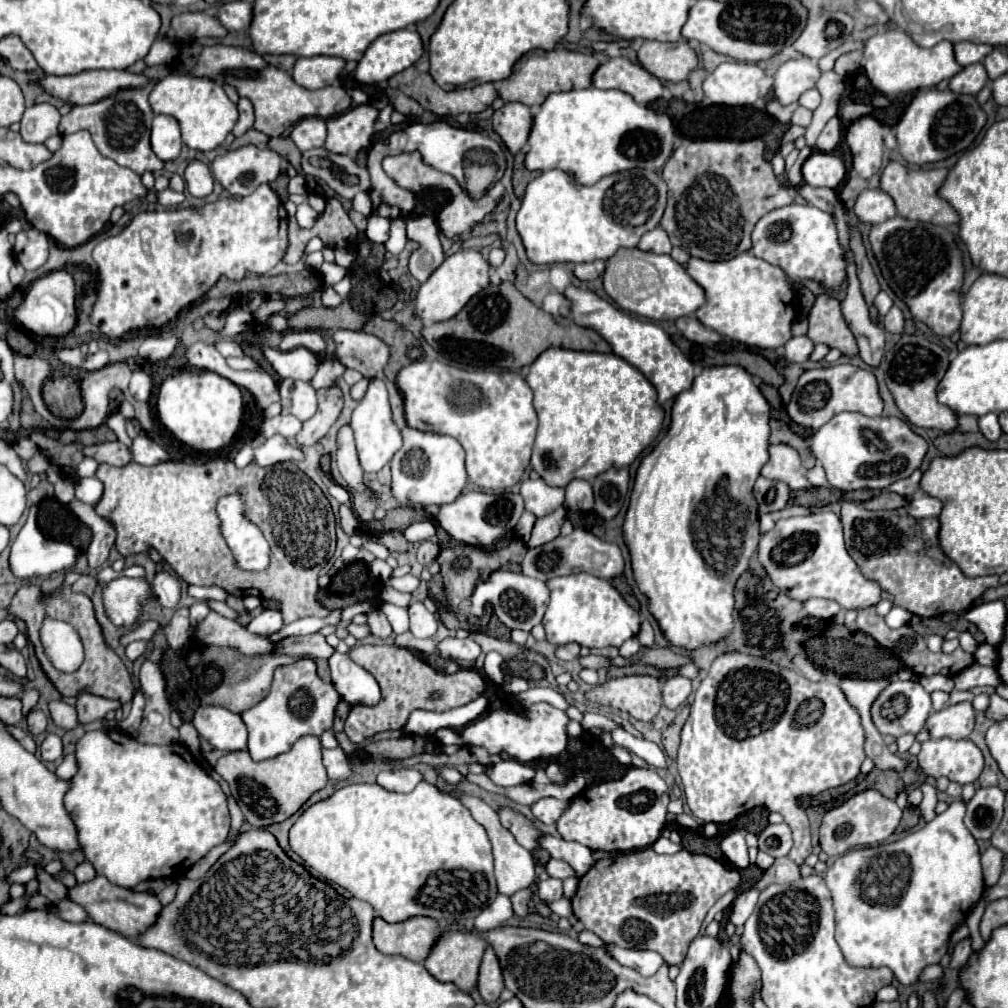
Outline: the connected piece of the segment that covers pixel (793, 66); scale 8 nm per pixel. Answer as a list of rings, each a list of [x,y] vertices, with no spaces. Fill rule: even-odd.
[[[811,58],[787,60],[775,72],[775,82],[773,82],[775,100],[781,106],[789,106],[791,102],[797,102],[805,90],[811,90],[815,86],[819,74],[821,70],[817,68],[817,62]]]

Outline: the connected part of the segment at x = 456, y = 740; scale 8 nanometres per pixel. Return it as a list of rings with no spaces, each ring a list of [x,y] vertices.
[[[441,728],[441,730],[437,730],[435,732],[435,736],[437,736],[437,740],[441,742],[441,744],[455,744],[455,746],[463,746],[463,738],[461,738],[461,734],[457,732],[457,730],[451,730],[451,728]]]

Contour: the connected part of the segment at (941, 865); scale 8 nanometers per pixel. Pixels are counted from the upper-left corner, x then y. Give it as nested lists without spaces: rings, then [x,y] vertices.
[[[955,800],[949,804],[949,808],[943,814],[937,814],[929,824],[925,824],[921,830],[907,834],[905,838],[891,842],[891,844],[881,844],[875,848],[857,848],[847,852],[845,856],[839,856],[829,870],[825,872],[825,884],[831,890],[833,896],[833,906],[835,906],[835,918],[837,918],[837,932],[835,932],[835,940],[845,956],[845,960],[851,966],[867,966],[867,968],[879,968],[879,966],[887,966],[893,970],[895,978],[901,984],[913,984],[919,978],[919,972],[927,966],[927,964],[937,964],[945,952],[947,952],[947,940],[951,936],[951,932],[955,930],[955,926],[963,920],[961,914],[969,912],[969,908],[981,898],[983,892],[983,872],[981,872],[981,862],[979,862],[979,846],[975,842],[975,838],[967,832],[965,824],[963,824],[963,816],[965,816],[965,802]]]

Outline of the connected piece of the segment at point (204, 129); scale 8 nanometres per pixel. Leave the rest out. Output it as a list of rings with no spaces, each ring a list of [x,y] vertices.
[[[169,74],[163,80],[159,80],[153,92],[149,94],[149,102],[155,114],[173,116],[181,126],[183,142],[189,148],[201,152],[209,152],[221,146],[227,134],[233,130],[239,116],[237,106],[227,98],[221,84],[215,84],[213,80],[183,76],[183,74]]]

